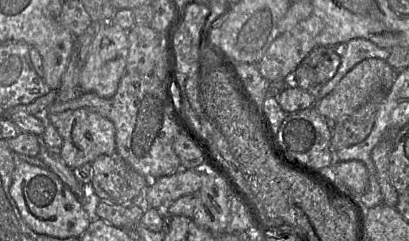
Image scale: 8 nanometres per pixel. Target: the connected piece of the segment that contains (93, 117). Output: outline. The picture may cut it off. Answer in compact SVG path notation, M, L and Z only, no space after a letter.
M90 109L68 110L57 114L44 113L42 117L46 122L53 124L62 137L59 153L71 169L85 163L92 163L100 155L111 155L116 152L114 124L95 111Z

